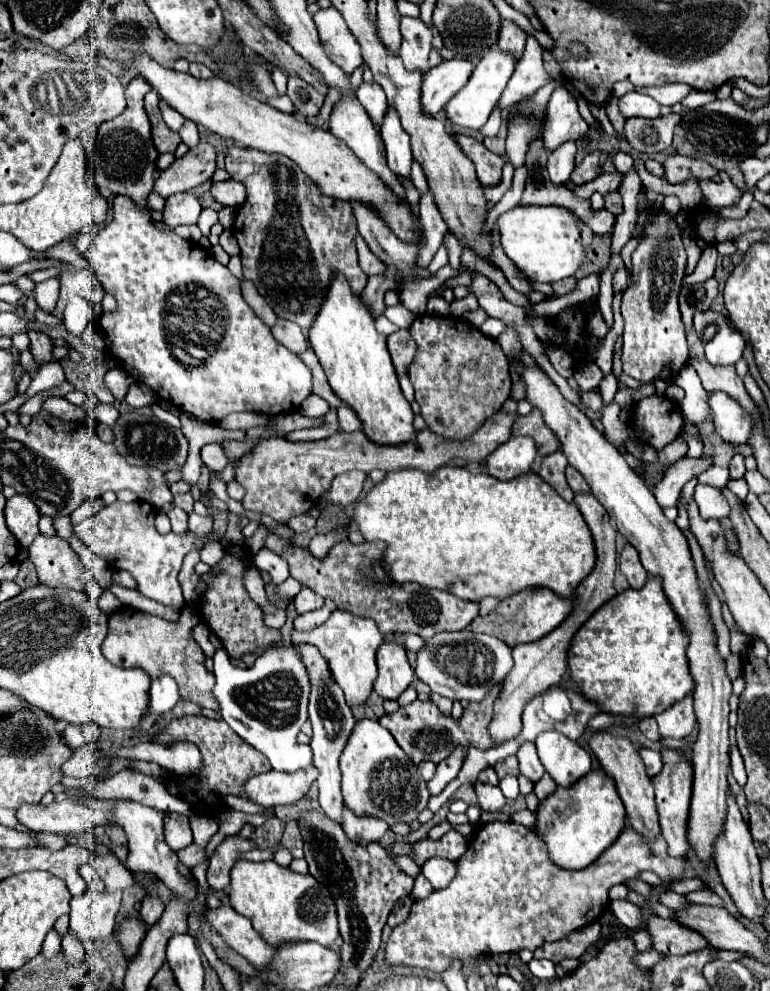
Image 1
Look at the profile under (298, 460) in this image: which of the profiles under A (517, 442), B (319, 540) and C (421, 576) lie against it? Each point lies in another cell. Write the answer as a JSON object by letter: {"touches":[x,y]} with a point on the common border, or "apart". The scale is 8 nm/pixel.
{"A":{"touches":[497,447]},"B":"apart","C":{"touches":[418,469]}}

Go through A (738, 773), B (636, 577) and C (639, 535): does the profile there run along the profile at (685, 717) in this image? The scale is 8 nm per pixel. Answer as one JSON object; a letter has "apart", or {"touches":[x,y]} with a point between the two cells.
{"A":"apart","B":"apart","C":{"touches":[693,709]}}

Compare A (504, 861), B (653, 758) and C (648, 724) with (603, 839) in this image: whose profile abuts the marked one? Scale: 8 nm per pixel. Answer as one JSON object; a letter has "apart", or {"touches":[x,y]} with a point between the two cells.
{"A":{"touches":[571,869]},"B":"apart","C":"apart"}

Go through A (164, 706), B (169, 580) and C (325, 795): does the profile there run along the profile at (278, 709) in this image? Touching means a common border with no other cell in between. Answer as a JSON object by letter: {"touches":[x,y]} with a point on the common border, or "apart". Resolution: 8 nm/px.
{"A":"apart","B":"apart","C":{"touches":[307,676]}}

